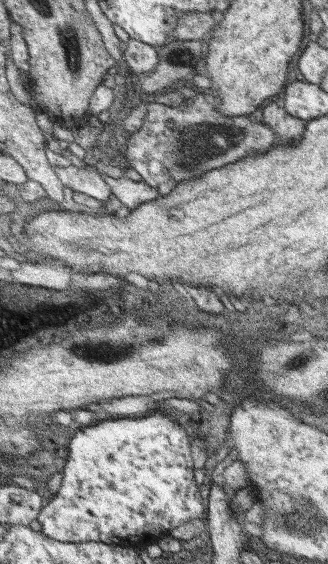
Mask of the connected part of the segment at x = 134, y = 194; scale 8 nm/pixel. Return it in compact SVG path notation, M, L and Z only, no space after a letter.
M99 169L101 177L111 190L112 199L118 205L124 205L129 209L136 208L139 204L154 200L160 196L159 192L153 187L148 186L144 181L132 181L124 176L111 178Z

